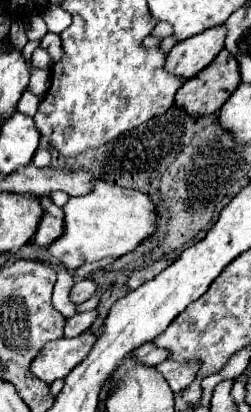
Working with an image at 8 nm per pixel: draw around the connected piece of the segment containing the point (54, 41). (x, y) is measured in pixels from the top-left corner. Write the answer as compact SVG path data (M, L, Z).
M46 34L44 38L42 38L42 44L40 44L50 56L52 56L52 60L58 60L60 56L62 56L62 44L60 44L60 36L58 34Z

